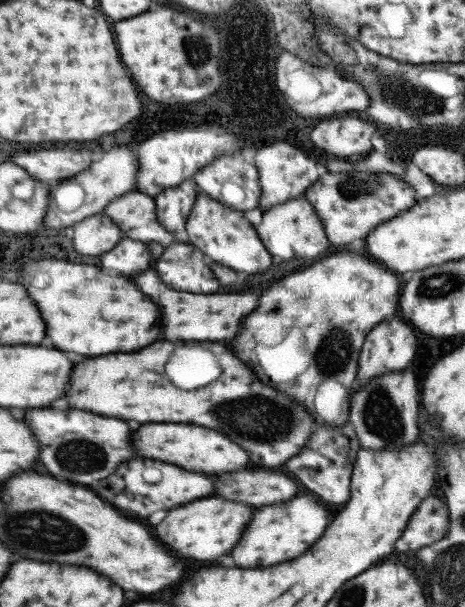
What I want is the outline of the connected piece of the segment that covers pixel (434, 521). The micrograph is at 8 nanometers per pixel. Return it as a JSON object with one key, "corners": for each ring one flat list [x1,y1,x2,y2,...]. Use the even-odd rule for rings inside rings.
{"corners":[[440,493,424,497,408,518,405,529,393,544,397,551,423,549,439,541,446,534,448,509]]}

